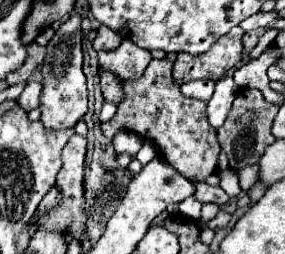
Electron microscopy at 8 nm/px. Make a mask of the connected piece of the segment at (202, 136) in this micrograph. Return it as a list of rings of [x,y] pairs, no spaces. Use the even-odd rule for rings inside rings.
[[[167,57],[165,59],[153,59],[147,65],[141,79],[125,81],[123,83],[123,93],[125,93],[123,101],[117,103],[117,113],[107,123],[101,123],[101,133],[107,139],[113,139],[115,133],[119,133],[119,131],[133,131],[139,137],[143,137],[145,141],[153,141],[155,147],[159,149],[159,157],[163,161],[167,161],[171,167],[175,167],[183,177],[187,177],[187,179],[189,177],[199,177],[203,181],[203,179],[207,179],[209,175],[215,173],[217,157],[221,153],[221,147],[217,143],[215,129],[207,121],[207,103],[199,101],[199,99],[185,97],[181,93],[181,89],[173,83],[171,69],[173,69],[173,61],[169,61]]]

